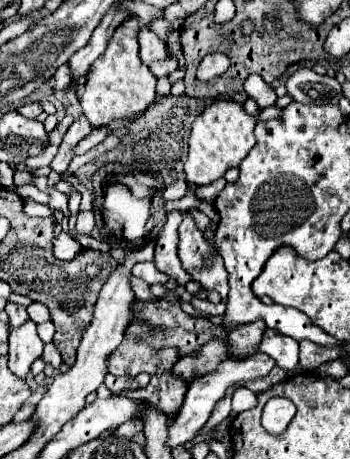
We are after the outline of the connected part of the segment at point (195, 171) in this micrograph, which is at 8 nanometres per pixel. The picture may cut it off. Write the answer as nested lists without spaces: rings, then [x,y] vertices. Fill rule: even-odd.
[[[216,100],[214,104],[210,104],[192,126],[188,142],[188,160],[184,164],[186,180],[194,186],[212,184],[214,180],[222,178],[228,168],[238,166],[256,144],[254,126],[256,118],[246,114],[242,104],[234,100]]]

